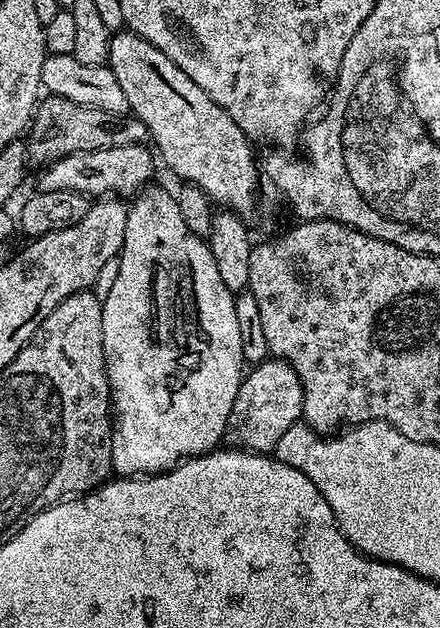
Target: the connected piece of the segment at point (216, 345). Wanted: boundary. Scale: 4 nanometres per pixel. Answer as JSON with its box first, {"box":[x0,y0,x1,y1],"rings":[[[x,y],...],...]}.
{"box":[103,187,243,478],"rings":[[[146,187],[136,193],[135,199],[128,205],[127,230],[123,238],[119,257],[119,274],[112,283],[110,292],[103,297],[103,346],[105,347],[105,372],[109,376],[109,398],[111,401],[111,419],[113,421],[113,441],[111,442],[111,458],[113,472],[121,478],[137,478],[142,474],[167,472],[177,467],[182,460],[190,456],[201,456],[204,452],[212,452],[222,443],[227,418],[231,414],[231,406],[235,402],[235,394],[239,394],[243,361],[239,350],[239,321],[235,318],[233,305],[234,293],[223,286],[219,278],[219,270],[215,270],[215,258],[211,258],[208,243],[202,237],[191,234],[187,230],[187,222],[183,222],[179,214],[176,195],[165,188]]]}

